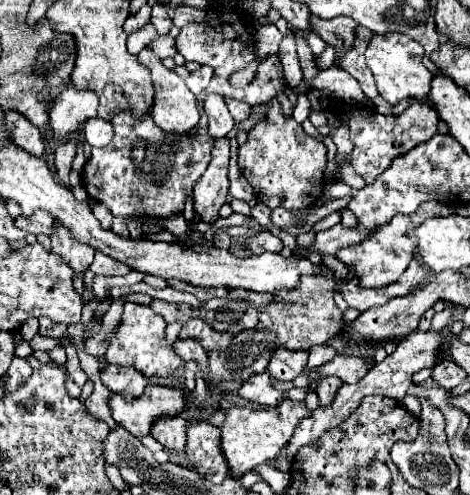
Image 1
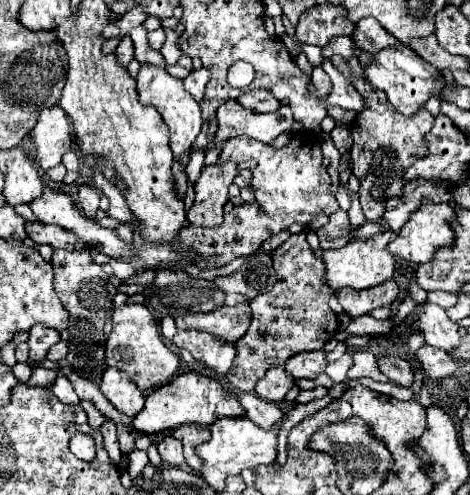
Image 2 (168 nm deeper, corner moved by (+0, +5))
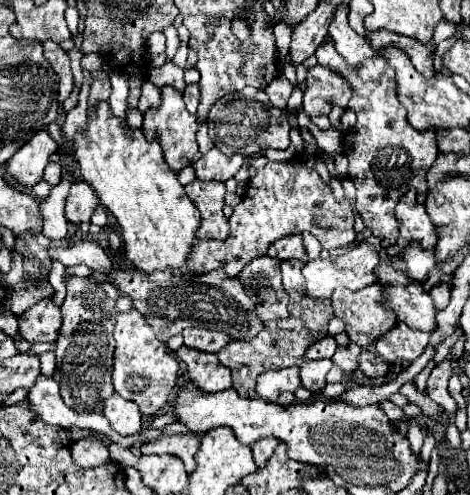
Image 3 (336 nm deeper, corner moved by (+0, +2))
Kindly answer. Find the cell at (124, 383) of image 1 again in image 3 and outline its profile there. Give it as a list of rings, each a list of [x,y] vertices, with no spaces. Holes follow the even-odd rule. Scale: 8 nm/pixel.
[[[112,395],[110,399],[106,399],[102,413],[118,435],[128,437],[142,429],[142,415],[136,403],[128,399],[120,399],[120,395]]]

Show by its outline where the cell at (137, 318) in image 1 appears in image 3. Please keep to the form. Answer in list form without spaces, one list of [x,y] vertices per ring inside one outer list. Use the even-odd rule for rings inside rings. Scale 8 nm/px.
[[[136,309],[128,313],[118,313],[114,339],[116,339],[116,351],[114,351],[112,381],[116,393],[124,399],[134,401],[140,407],[142,417],[160,415],[168,405],[176,387],[178,359],[164,343],[156,339],[152,327],[148,327],[144,315],[140,315]]]

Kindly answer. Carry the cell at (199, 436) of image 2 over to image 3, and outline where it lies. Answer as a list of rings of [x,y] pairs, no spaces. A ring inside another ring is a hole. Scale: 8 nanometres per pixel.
[[[162,435],[160,439],[146,441],[140,447],[140,451],[142,455],[164,455],[164,453],[176,455],[184,463],[184,469],[192,473],[196,467],[194,455],[198,447],[200,447],[200,439],[194,435]]]

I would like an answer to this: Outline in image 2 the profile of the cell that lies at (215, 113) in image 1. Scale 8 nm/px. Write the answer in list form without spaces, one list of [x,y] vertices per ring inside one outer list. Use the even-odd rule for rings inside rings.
[[[228,100],[218,106],[218,132],[216,132],[216,146],[238,134],[246,134],[250,138],[272,142],[282,132],[290,132],[294,126],[294,116],[288,106],[280,106],[276,112],[260,114],[242,108],[234,100]]]

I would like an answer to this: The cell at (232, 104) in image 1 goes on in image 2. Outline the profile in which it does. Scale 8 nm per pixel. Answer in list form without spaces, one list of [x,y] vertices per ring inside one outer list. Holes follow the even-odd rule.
[[[250,90],[236,98],[244,108],[252,108],[254,112],[274,112],[280,108],[280,102],[266,90]]]

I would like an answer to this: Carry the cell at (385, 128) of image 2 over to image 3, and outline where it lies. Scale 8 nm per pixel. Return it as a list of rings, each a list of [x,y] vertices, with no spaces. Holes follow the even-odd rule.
[[[332,43],[322,45],[316,51],[316,57],[320,65],[336,69],[354,89],[350,109],[358,115],[358,121],[352,129],[348,129],[348,133],[344,133],[344,155],[350,161],[348,177],[356,185],[356,207],[362,215],[364,225],[374,233],[374,237],[392,241],[382,245],[394,245],[394,241],[398,239],[398,223],[394,217],[396,203],[412,187],[418,193],[428,191],[426,173],[440,153],[434,129],[420,133],[408,123],[406,111],[396,99],[394,71],[392,67],[388,67],[386,59],[372,57],[366,59],[366,63],[360,63],[360,67],[348,67],[348,63],[344,63],[344,59],[336,55]]]

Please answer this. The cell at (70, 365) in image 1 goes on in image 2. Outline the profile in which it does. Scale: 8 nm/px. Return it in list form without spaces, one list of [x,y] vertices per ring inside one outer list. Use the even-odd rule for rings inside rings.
[[[34,368],[32,378],[28,380],[30,386],[48,386],[54,384],[54,380],[58,378],[56,370],[48,370],[48,368]]]

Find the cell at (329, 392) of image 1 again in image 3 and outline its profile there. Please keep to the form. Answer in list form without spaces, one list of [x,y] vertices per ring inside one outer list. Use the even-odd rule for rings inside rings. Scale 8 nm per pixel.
[[[348,343],[348,345],[342,345],[336,349],[334,357],[332,357],[332,363],[336,363],[342,371],[356,371],[358,369],[358,355],[360,355],[360,347],[356,343]]]

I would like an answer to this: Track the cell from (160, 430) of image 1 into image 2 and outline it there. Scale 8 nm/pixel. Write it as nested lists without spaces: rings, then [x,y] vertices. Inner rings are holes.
[[[172,436],[162,438],[162,442],[158,444],[158,452],[166,466],[182,466],[184,464],[182,444],[180,444],[180,440],[172,440]]]

